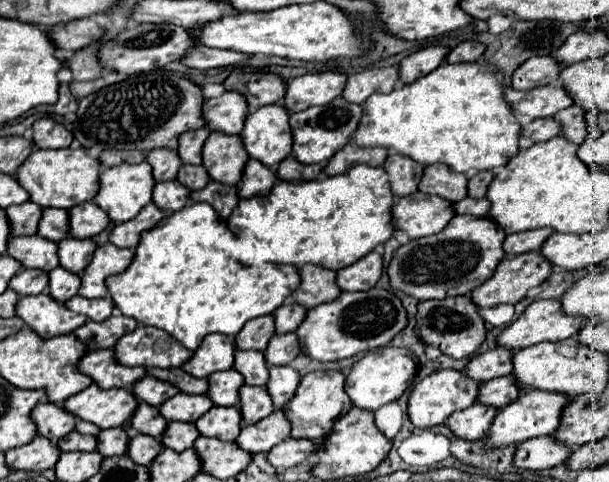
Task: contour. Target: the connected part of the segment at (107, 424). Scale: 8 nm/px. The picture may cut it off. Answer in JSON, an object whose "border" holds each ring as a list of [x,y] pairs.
{"border":[[[95,384],[63,402],[65,410],[81,420],[97,424],[99,428],[115,428],[127,424],[135,414],[137,404],[139,400],[127,388],[99,390]]]}

